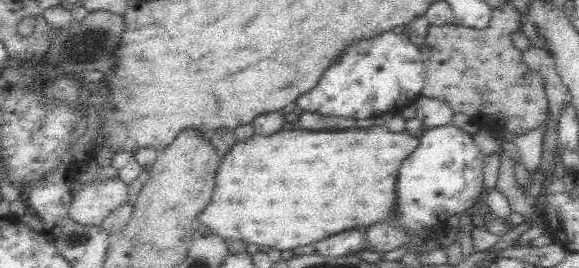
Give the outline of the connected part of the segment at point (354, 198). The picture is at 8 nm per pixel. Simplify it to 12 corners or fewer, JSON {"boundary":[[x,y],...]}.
{"boundary":[[385,120],[237,142],[200,213],[279,250],[397,213]]}

